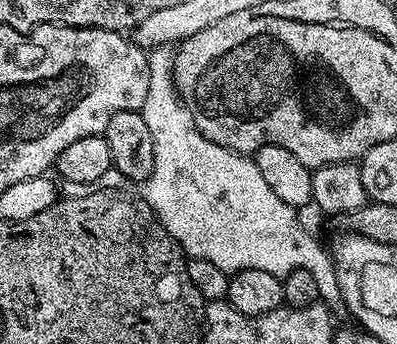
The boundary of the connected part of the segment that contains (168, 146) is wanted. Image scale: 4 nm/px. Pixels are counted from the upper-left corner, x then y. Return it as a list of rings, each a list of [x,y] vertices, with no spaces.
[[[159,45],[156,49],[147,50],[147,54],[150,63],[150,91],[146,93],[142,112],[146,127],[150,127],[150,135],[154,139],[154,171],[143,182],[142,200],[156,212],[158,220],[189,258],[206,259],[229,275],[237,273],[239,269],[253,269],[270,271],[270,275],[283,279],[290,275],[290,271],[310,271],[310,276],[318,283],[320,301],[337,318],[347,318],[349,312],[342,299],[342,287],[338,287],[336,264],[332,262],[331,252],[327,248],[323,249],[300,226],[300,221],[296,218],[297,210],[282,203],[282,199],[274,195],[273,189],[266,184],[266,179],[262,179],[262,171],[258,171],[251,156],[222,147],[206,139],[206,135],[196,129],[196,124],[192,122],[193,110],[179,96],[174,95],[173,50],[167,45]]]

